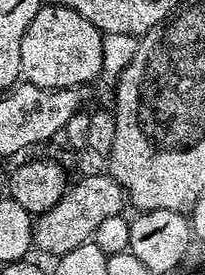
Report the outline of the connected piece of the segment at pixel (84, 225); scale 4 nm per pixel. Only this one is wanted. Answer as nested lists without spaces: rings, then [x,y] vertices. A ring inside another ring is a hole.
[[[108,173],[89,174],[82,182],[77,182],[66,189],[65,194],[50,210],[36,215],[33,223],[33,246],[45,254],[60,256],[79,248],[90,241],[107,216],[122,213],[127,206],[127,199],[121,185],[110,178]]]

